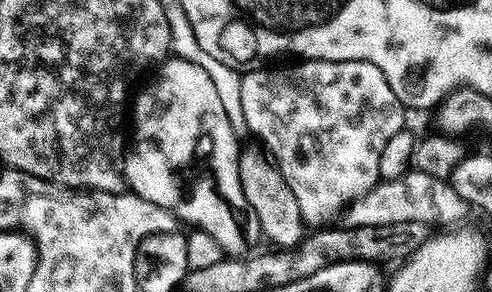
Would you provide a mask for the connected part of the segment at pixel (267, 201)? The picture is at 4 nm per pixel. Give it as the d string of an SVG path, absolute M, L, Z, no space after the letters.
M244 145L240 150L238 163L238 179L242 183L242 191L246 195L246 203L252 208L251 216L260 224L261 234L272 237L288 237L287 244L295 247L304 240L306 226L298 199L294 199L294 191L290 191L290 183L282 175L282 171L272 160L267 148L260 145Z

